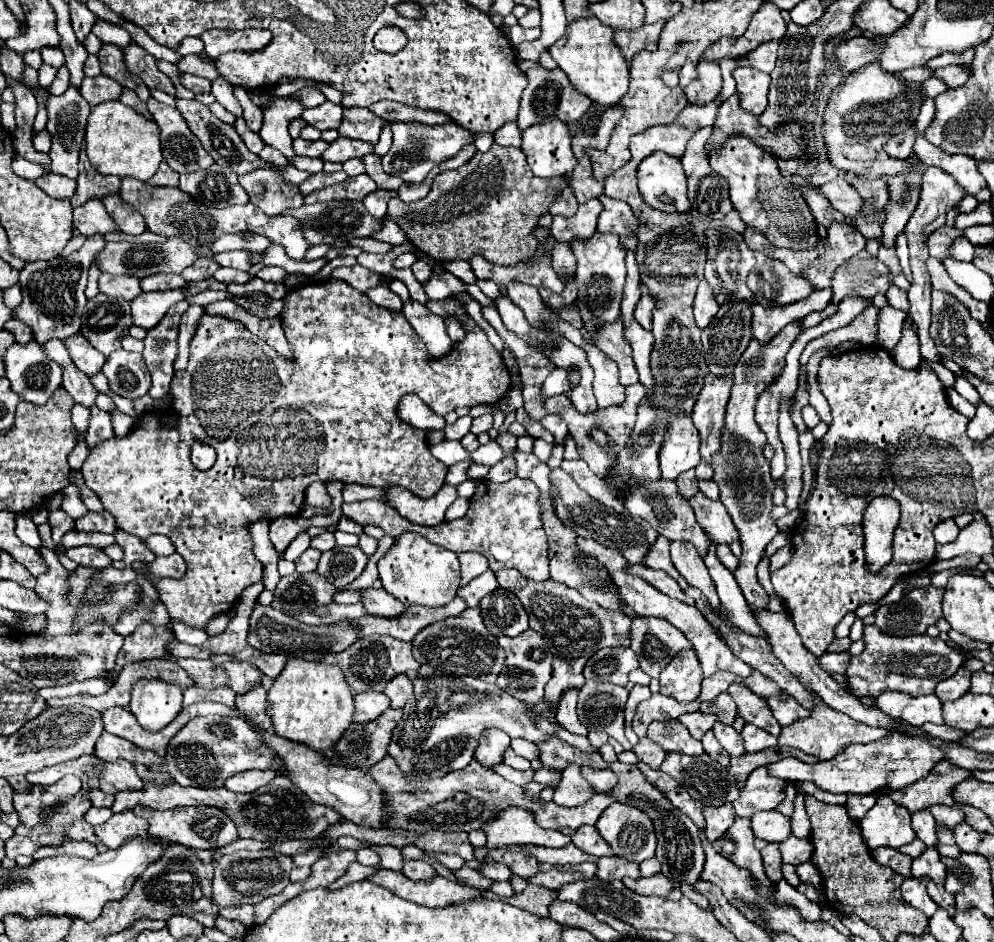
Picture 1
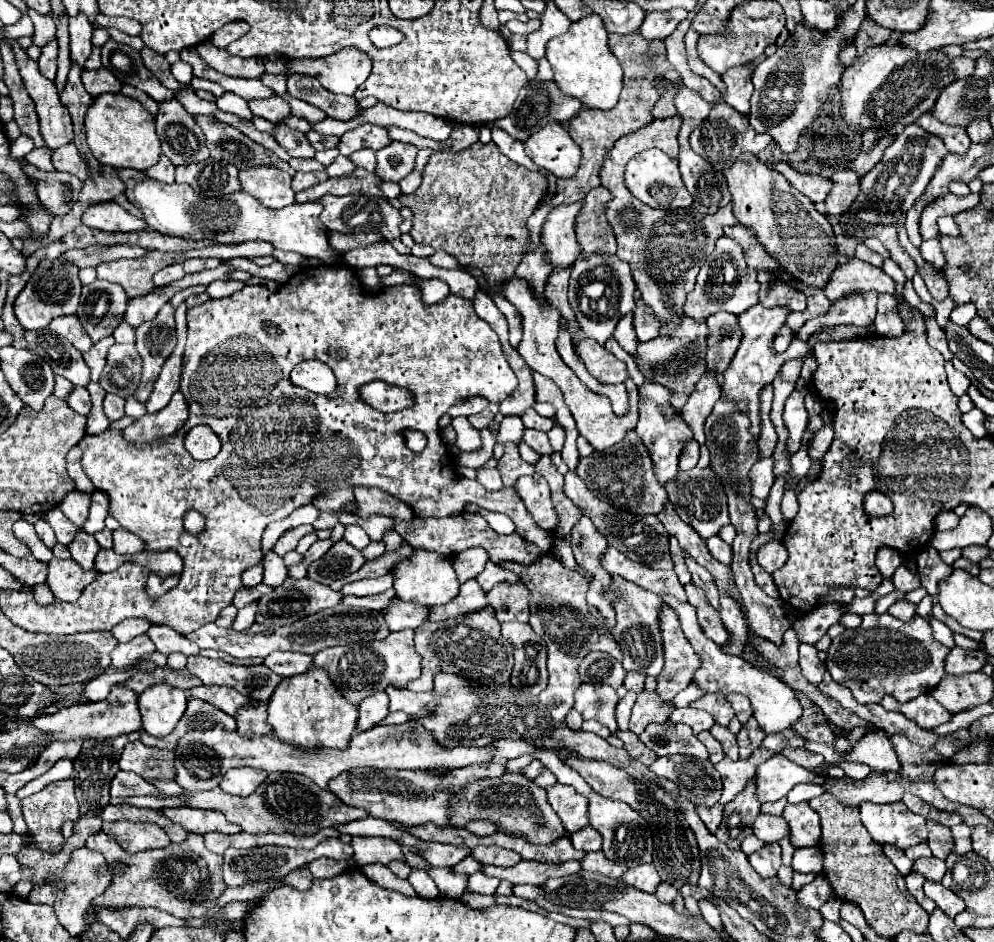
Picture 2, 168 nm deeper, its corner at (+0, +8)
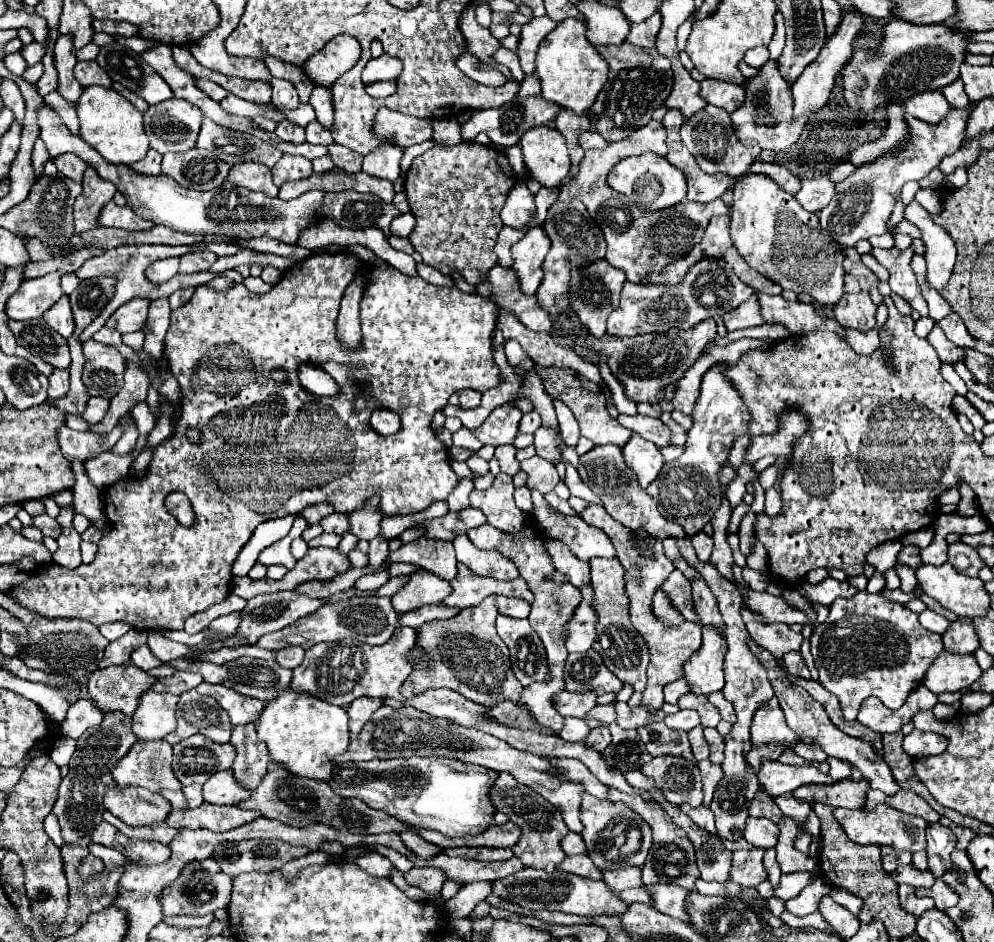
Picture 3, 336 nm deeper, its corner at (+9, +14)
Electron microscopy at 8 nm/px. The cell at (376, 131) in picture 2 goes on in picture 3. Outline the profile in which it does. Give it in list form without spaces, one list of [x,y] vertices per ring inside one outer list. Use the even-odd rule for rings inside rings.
[[[389,108],[379,110],[379,114],[375,118],[375,124],[373,124],[373,130],[379,136],[393,138],[403,148],[413,146],[413,144],[421,144],[421,142],[433,138],[431,120],[405,116],[405,114],[393,112]]]

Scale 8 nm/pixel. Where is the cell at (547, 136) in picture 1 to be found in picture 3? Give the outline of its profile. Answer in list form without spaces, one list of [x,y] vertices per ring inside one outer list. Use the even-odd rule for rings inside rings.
[[[533,126],[519,144],[529,176],[549,190],[559,188],[571,168],[565,138],[555,128]]]

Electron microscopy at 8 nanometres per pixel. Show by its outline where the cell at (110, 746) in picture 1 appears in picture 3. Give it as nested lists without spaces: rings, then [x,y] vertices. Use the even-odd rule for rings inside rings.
[[[165,740],[157,742],[135,742],[135,746],[129,750],[125,758],[117,762],[113,768],[113,778],[119,786],[143,786],[151,792],[159,792],[163,788],[169,790],[181,790],[181,782],[177,782],[173,770],[171,770],[171,744]]]

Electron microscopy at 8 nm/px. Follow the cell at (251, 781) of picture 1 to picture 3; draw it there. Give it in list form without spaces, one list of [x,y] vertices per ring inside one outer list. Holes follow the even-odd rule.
[[[231,770],[217,772],[213,774],[205,784],[203,784],[203,800],[209,804],[225,804],[225,806],[237,806],[237,802],[247,800],[251,794],[247,794],[245,788],[241,788]]]

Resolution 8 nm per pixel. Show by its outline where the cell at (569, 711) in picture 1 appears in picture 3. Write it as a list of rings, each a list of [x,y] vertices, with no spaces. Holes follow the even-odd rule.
[[[565,718],[565,728],[561,732],[561,738],[567,740],[567,742],[585,742],[589,732],[591,732],[591,728],[587,726],[585,720]]]

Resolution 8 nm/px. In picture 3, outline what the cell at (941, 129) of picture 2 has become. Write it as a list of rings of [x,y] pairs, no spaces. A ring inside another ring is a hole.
[[[927,90],[927,92],[909,96],[905,100],[905,112],[923,122],[937,124],[949,112],[949,102],[945,102],[945,96],[941,94],[941,90]]]

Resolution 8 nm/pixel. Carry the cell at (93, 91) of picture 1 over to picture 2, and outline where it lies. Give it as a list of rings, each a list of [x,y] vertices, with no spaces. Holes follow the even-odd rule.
[[[106,68],[82,70],[82,84],[84,84],[86,92],[94,98],[104,92],[120,92],[120,88],[122,88],[122,82],[118,82],[118,78]]]

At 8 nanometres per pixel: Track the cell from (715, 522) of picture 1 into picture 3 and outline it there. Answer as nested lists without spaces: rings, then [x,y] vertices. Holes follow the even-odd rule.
[[[717,364],[703,376],[701,394],[691,414],[693,426],[687,432],[685,452],[677,460],[665,464],[661,468],[659,478],[647,488],[647,494],[655,498],[661,514],[669,520],[675,520],[687,536],[693,536],[703,530],[703,526],[711,520],[713,512],[721,506],[721,488],[717,482],[717,472],[727,462],[733,440],[747,432],[747,424],[751,418],[745,402],[741,400],[733,384],[723,376],[723,366],[725,364]]]

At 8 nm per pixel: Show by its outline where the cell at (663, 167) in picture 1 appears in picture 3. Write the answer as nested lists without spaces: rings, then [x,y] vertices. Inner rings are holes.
[[[653,152],[641,154],[641,156],[631,156],[631,158],[625,158],[619,164],[615,164],[613,170],[609,172],[607,184],[615,192],[627,196],[631,202],[635,202],[641,210],[647,210],[647,212],[675,206],[675,204],[683,202],[687,196],[687,182],[685,182],[685,176],[681,174],[681,170],[671,166],[667,162],[667,158],[661,158]]]

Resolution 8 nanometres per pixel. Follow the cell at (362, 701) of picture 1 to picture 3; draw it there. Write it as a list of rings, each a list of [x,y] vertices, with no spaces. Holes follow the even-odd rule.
[[[357,698],[349,708],[349,730],[353,736],[357,736],[361,732],[361,728],[365,726],[365,722],[371,718],[371,714],[381,708],[383,702],[381,700],[373,700],[373,698]]]

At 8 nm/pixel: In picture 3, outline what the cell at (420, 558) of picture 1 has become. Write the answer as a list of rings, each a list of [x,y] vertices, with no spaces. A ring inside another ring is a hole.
[[[417,570],[417,572],[413,572],[409,576],[409,582],[391,600],[393,600],[395,612],[401,616],[401,614],[417,610],[417,608],[421,608],[425,604],[441,604],[445,600],[445,596],[449,596],[449,594],[451,594],[451,584],[447,580],[435,576],[435,574],[427,572],[427,570]]]

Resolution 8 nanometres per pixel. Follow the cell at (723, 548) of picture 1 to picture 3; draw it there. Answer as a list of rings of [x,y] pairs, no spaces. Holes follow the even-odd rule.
[[[697,532],[695,536],[691,536],[691,544],[693,544],[693,550],[697,552],[697,558],[701,562],[707,562],[711,556],[711,550],[713,550],[711,536],[707,536],[705,532]]]

